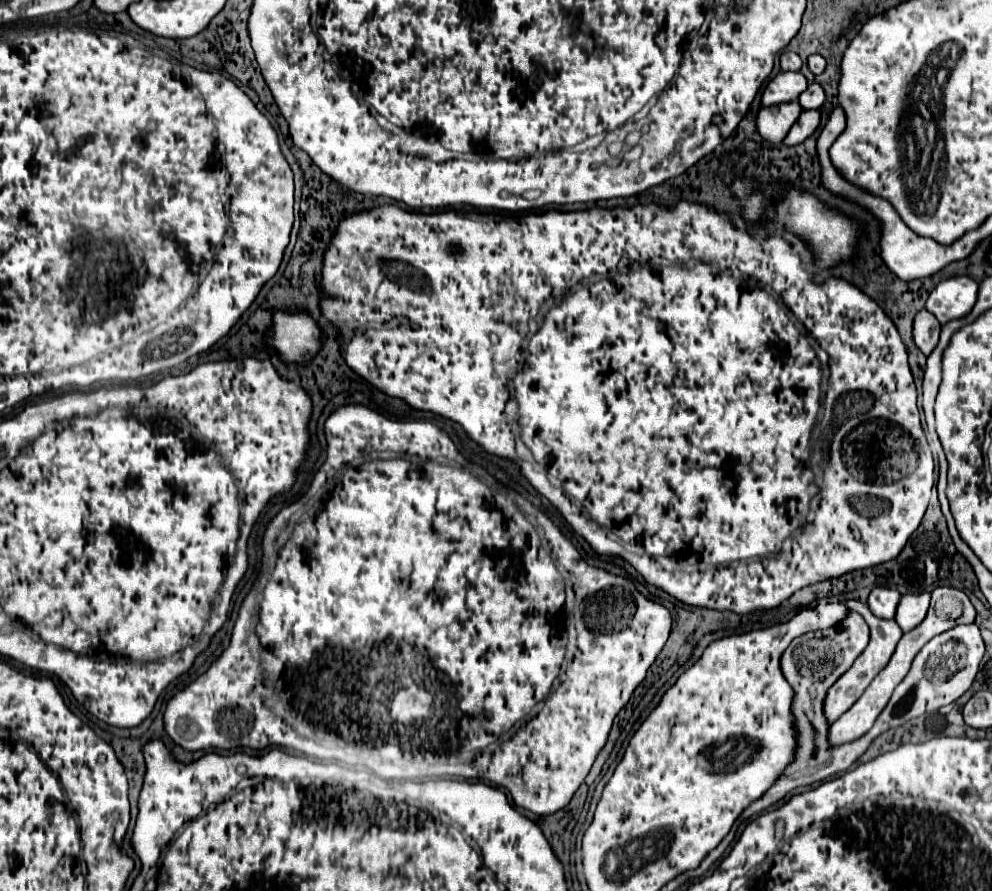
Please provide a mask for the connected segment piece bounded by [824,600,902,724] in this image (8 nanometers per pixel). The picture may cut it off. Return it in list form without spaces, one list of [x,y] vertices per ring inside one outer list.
[[[848,600],[846,606],[852,608],[852,610],[856,610],[856,612],[860,612],[860,614],[864,616],[864,620],[868,622],[868,626],[870,626],[870,644],[868,644],[868,648],[856,658],[856,662],[852,664],[852,668],[850,668],[846,674],[842,674],[842,676],[838,678],[838,682],[836,682],[832,688],[828,688],[826,698],[824,698],[824,718],[828,720],[828,724],[832,724],[834,720],[838,720],[838,718],[862,696],[862,692],[868,688],[868,684],[874,680],[874,676],[888,664],[890,656],[894,654],[894,648],[896,648],[898,640],[902,638],[902,630],[898,628],[896,620],[882,620],[882,618],[876,618],[876,616],[868,610],[868,606],[866,606],[864,602],[858,602],[858,600]]]

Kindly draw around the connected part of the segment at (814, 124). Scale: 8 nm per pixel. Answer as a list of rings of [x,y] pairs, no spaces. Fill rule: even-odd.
[[[804,110],[800,114],[800,118],[794,122],[794,126],[790,128],[790,132],[784,138],[786,146],[796,146],[800,142],[804,142],[810,134],[816,132],[820,124],[820,112],[818,110]]]

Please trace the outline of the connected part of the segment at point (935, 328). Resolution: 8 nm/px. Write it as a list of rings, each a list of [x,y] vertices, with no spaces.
[[[920,310],[914,318],[914,342],[916,346],[922,350],[924,356],[930,356],[932,350],[938,344],[940,338],[940,322],[936,320],[936,316],[932,316],[932,312],[928,310]]]

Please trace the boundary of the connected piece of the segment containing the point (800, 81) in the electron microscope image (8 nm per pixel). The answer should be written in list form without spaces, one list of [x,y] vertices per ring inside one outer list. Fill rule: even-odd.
[[[780,72],[774,76],[762,92],[762,106],[774,106],[794,102],[808,86],[808,80],[800,72]]]

